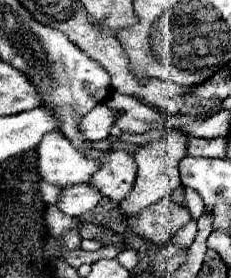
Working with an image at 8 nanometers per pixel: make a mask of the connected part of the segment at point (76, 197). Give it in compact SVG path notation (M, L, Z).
M75 185L65 187L61 191L63 199L59 199L59 209L69 217L81 217L95 209L99 199L103 197L93 185Z

